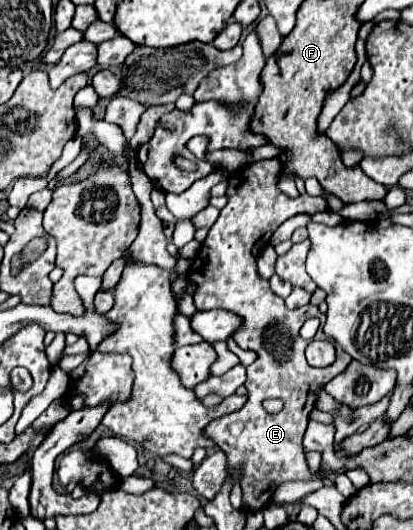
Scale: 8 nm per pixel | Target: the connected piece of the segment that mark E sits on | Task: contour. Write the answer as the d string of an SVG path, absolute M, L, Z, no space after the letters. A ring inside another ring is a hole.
M257 161L245 165L243 169L229 175L227 185L227 205L221 209L219 219L209 229L207 239L199 256L201 267L189 269L189 281L197 283L193 295L195 307L205 309L225 309L243 317L243 327L233 335L241 349L257 353L257 359L247 367L247 403L223 417L217 417L203 429L205 437L211 437L219 449L227 455L227 465L233 471L239 471L239 483L243 489L243 507L247 511L261 511L271 503L271 497L277 485L285 481L301 479L321 479L325 487L335 483L319 471L311 473L307 469L307 459L303 451L303 433L307 429L309 411L313 409L315 397L313 391L319 385L325 385L335 375L339 375L349 363L351 357L337 349L333 365L325 369L315 369L305 359L307 341L299 337L299 329L309 317L319 317L321 323L325 315L315 305L305 305L289 311L281 297L269 289L269 281L259 279L257 275L257 255L269 243L273 231L297 213L319 213L327 209L323 197L301 195L291 199L277 189L279 179L279 161ZM263 399L281 399L285 405L279 413L267 413L263 409Z

